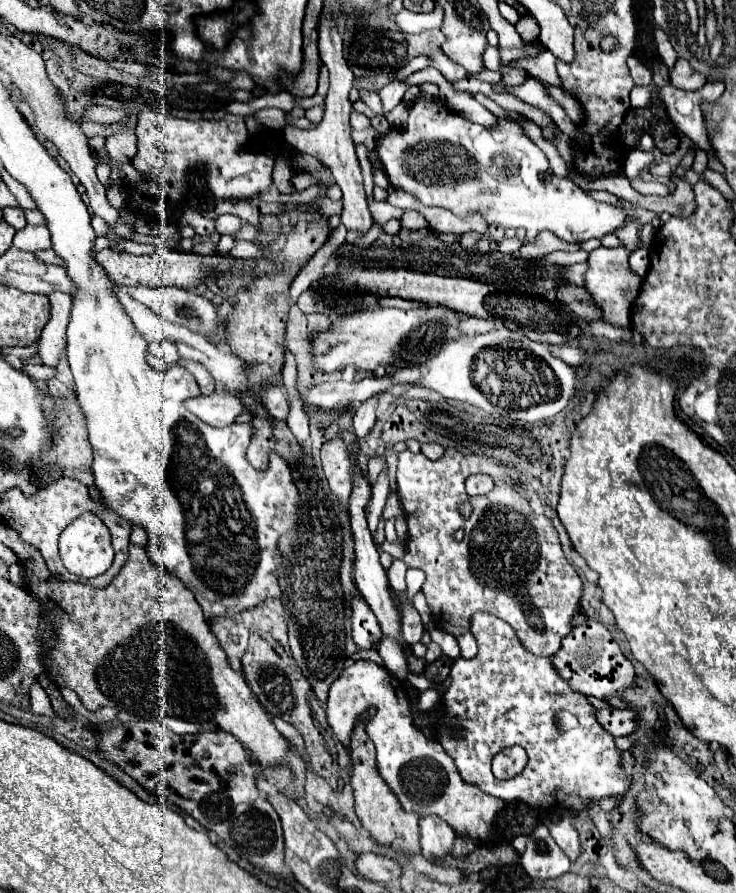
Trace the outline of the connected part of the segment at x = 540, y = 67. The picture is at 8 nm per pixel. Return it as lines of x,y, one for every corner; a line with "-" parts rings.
544,48
536,58
518,60
518,62
514,62
512,66
522,66
522,68
526,68
526,72
528,72
530,76
536,76
536,78
540,78
540,80
546,82
546,84
564,88
564,86
562,86
562,80
560,80
560,76
558,76
558,70
556,70
554,54
550,54
548,48

